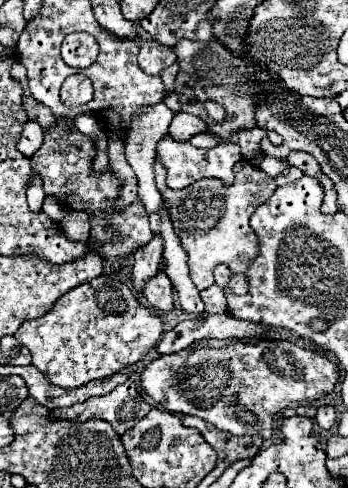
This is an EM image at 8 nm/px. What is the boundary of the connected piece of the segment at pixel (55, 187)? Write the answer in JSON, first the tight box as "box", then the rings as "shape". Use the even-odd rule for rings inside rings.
{"box":[31,118,153,272],"shape":[[[57,118],[57,124],[43,134],[41,148],[31,156],[31,174],[41,176],[43,190],[47,196],[53,196],[69,210],[81,210],[91,216],[91,240],[95,252],[111,262],[111,268],[115,272],[123,270],[127,266],[127,258],[137,252],[137,248],[143,248],[149,244],[149,238],[153,238],[153,232],[149,228],[149,214],[145,212],[145,206],[137,198],[125,208],[117,208],[115,200],[119,198],[119,186],[121,180],[113,174],[113,170],[107,166],[101,170],[99,176],[93,174],[93,160],[97,156],[95,142],[81,134],[79,130],[67,130],[65,122]]]}

